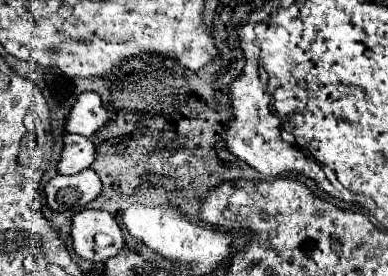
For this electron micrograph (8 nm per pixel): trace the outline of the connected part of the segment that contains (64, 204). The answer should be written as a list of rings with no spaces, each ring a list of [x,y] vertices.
[[[93,169],[77,175],[55,175],[45,185],[47,205],[53,211],[77,211],[101,195],[101,179]]]

